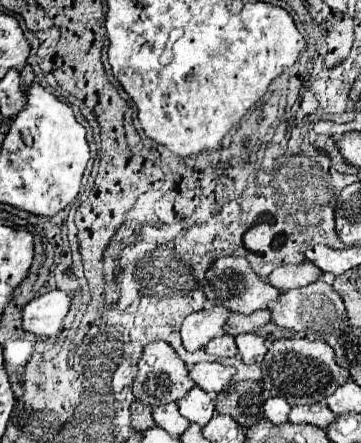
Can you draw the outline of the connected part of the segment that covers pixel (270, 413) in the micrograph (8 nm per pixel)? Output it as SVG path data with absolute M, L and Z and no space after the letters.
M271 397L265 401L263 405L263 413L265 413L265 419L279 425L279 423L285 423L287 421L287 415L291 411L291 405L283 399L283 397Z

